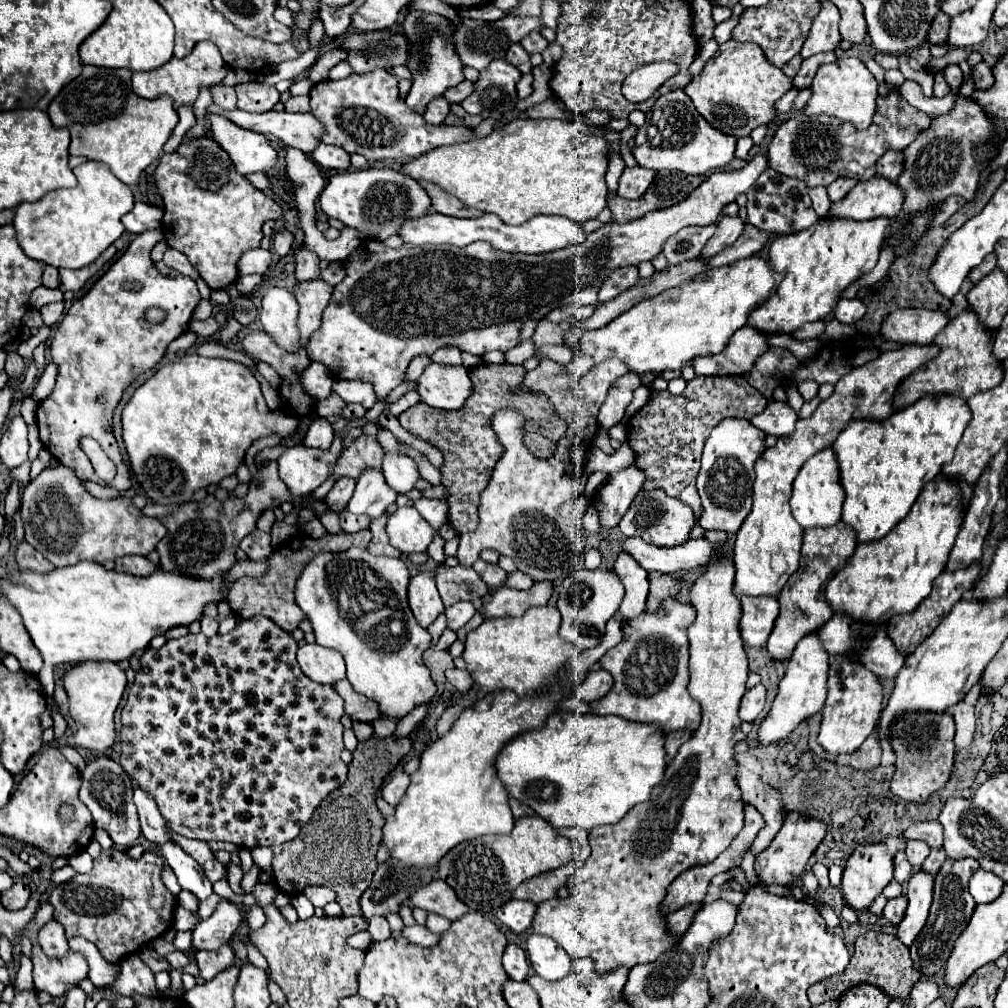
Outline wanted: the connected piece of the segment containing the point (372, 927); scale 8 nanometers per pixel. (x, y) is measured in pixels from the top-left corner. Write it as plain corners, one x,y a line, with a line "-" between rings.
372,917
370,925
368,925
368,933
372,935
372,943
380,943
380,941
390,939
388,921
384,917

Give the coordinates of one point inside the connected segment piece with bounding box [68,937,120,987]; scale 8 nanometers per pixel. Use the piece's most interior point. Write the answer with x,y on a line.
102,973

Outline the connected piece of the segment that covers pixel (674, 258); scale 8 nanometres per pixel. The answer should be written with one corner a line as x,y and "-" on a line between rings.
716,225
686,227
666,241
662,253
666,255
670,265
676,265
676,263
682,263
688,259
696,259
698,253
702,251
702,247
706,245
706,241
714,235
714,231
716,231

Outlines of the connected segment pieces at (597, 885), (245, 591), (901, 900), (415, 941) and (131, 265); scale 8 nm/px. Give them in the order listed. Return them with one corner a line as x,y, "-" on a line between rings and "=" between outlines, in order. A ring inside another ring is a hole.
730,539
716,543
716,551
706,563
706,571
696,579
690,591
690,603
696,609
696,621
688,629
690,641
690,683
688,693
702,707
702,723
692,737
678,749
678,755
666,767
664,779
654,785
650,799
632,807
626,817
614,825
600,825
590,831
592,853
586,863
568,881
570,895
566,899
548,899
538,905
532,929
538,935
558,941
572,959
590,957
596,961
598,971
610,971
618,965
634,967
638,963
656,961
678,939
664,929
658,905
666,895
666,887
686,869
714,861
738,835
744,821
744,803
736,785
734,743
744,739
740,731
738,707
746,691
748,657
740,637
742,605
732,593
734,585
734,545
=
362,529
358,533
326,533
320,539
312,539
310,535
298,535
298,539
292,539
288,545
282,545
268,557
268,571
262,577
242,577
230,587
228,605
232,607
232,613
240,619
250,619
256,615
264,615
272,619
278,627
284,631
294,631
298,623
304,619
304,613
298,609
294,601
294,583
300,577
302,569
310,563
310,559
324,551
346,551
350,547
362,547
366,549
370,543
370,529
=
896,897
896,899
890,899
884,907
884,917
892,923
892,925
898,925
904,917
904,911
906,911
906,897
=
412,925
412,927
406,927
406,929
402,931
402,935
406,937
408,943
412,943
412,945
420,945
420,947
432,947
432,945
436,945
438,939
440,939
440,935
430,933
424,925
=
160,229
140,233
130,243
126,253
110,267
110,271
68,309
50,343
52,361
58,363
56,385
36,409
36,423
44,447
62,465
72,467
78,479
104,483
98,479
88,455
80,447
80,439
96,439
104,453
118,467
116,477
104,485
110,485
118,491
130,489
132,481
112,435
112,411
118,405
124,387
134,381
136,371
152,369
162,359
168,343
188,329
192,313
200,303
200,293
192,279
164,277
158,273
150,259
150,251
158,241
162,241
-
126,283
140,283
142,289
128,291
124,287
-
148,307
166,309
168,315
162,325
150,325
146,321
144,311

